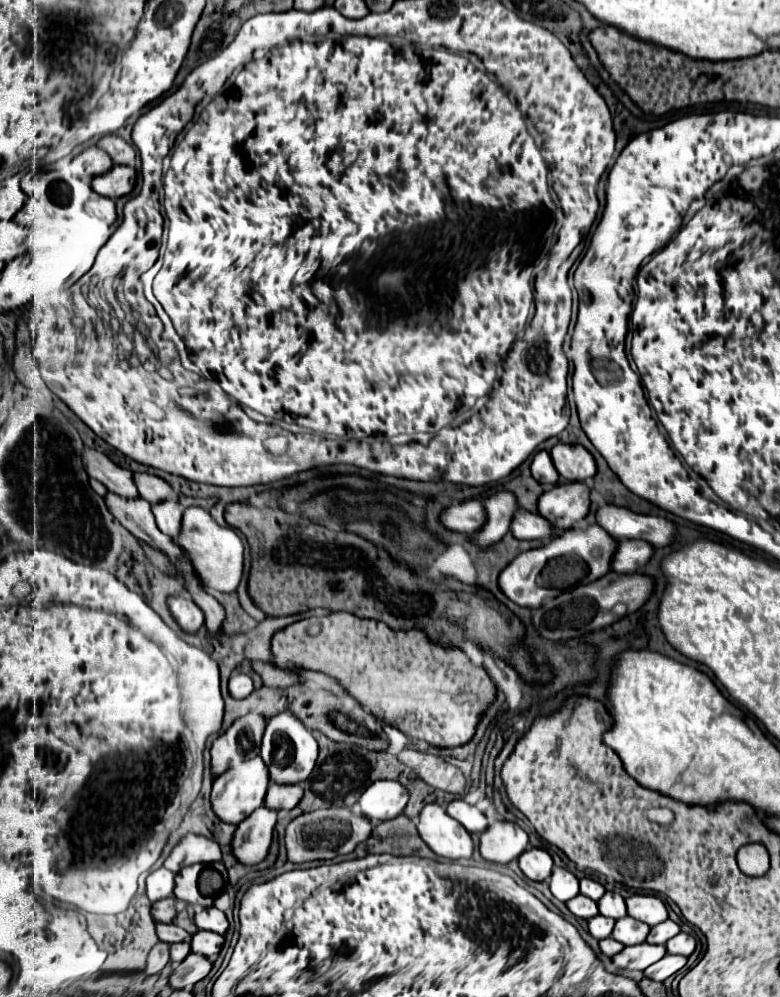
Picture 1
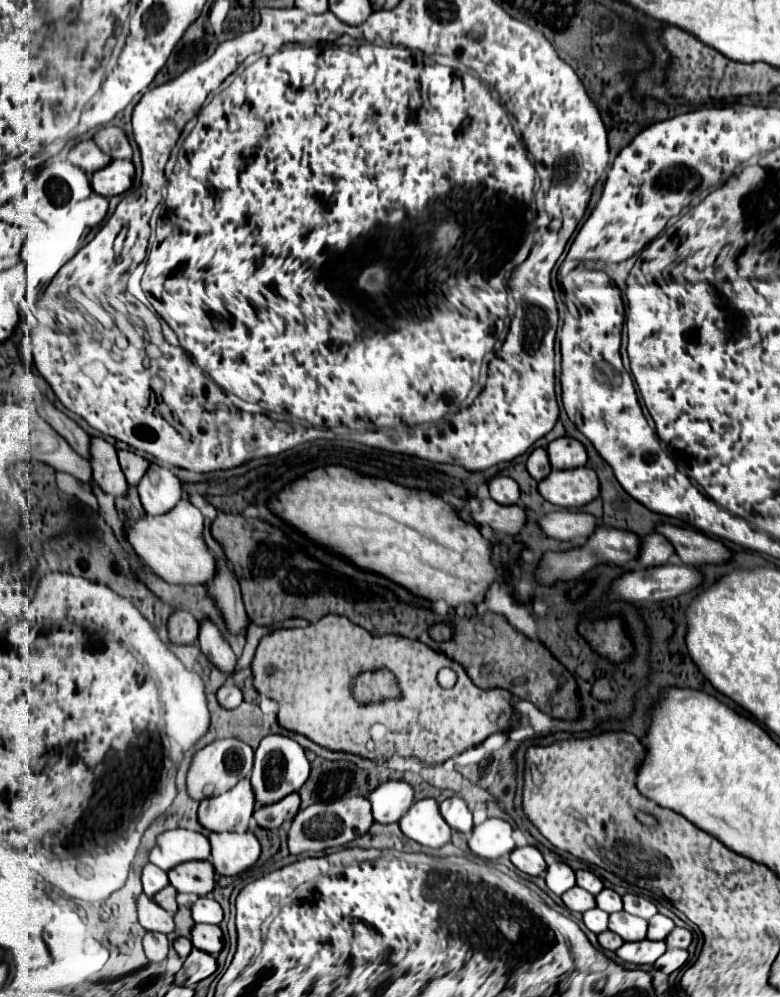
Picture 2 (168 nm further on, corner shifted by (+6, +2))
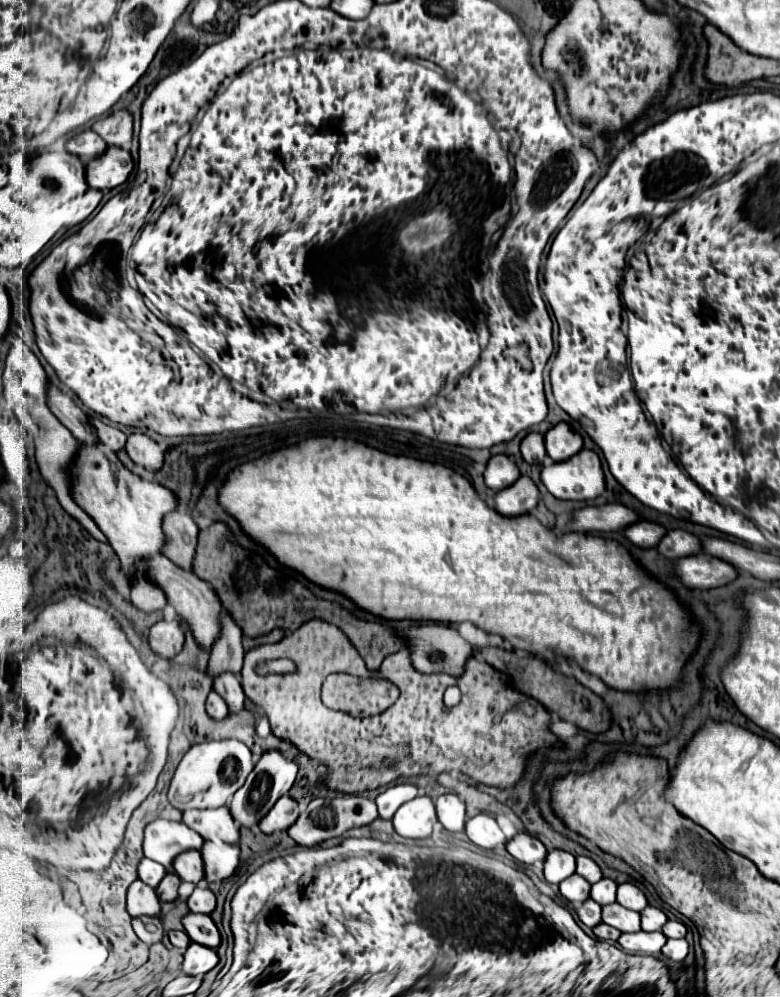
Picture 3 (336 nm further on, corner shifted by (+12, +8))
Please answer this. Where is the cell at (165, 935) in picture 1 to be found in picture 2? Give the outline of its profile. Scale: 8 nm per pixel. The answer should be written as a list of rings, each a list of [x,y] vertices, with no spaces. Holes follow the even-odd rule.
[[[141,895],[137,899],[137,915],[139,915],[139,923],[147,931],[159,931],[159,933],[167,935],[175,929],[173,915],[169,915],[163,907],[159,907],[151,897]]]

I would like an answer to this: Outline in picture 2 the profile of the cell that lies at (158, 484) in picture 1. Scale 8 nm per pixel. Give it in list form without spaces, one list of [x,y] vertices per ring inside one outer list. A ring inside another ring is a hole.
[[[127,449],[119,451],[119,463],[121,463],[121,469],[131,485],[137,485],[137,481],[149,469],[149,461],[143,455],[139,455],[135,451],[127,451]]]

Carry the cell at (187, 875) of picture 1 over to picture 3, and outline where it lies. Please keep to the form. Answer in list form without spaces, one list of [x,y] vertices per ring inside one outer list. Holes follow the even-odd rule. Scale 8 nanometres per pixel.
[[[199,851],[181,853],[181,855],[173,861],[173,871],[181,877],[181,881],[199,883],[199,881],[205,877],[201,853],[199,853]]]

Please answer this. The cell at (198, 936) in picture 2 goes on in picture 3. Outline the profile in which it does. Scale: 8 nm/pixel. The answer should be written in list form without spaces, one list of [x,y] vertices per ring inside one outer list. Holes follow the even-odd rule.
[[[189,913],[183,917],[183,927],[185,927],[185,933],[189,935],[191,941],[201,943],[201,945],[211,947],[211,949],[219,947],[221,937],[219,937],[219,931],[217,931],[217,927],[209,915]]]

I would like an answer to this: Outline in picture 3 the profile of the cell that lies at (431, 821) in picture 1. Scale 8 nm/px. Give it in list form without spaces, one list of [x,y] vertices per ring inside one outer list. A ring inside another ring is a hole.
[[[415,797],[403,803],[393,815],[393,827],[401,837],[409,839],[425,839],[431,835],[433,825],[437,823],[435,805],[431,797]]]

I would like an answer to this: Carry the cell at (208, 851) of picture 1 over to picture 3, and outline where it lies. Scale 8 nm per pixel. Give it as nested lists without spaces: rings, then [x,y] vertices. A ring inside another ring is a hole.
[[[151,821],[145,827],[145,841],[143,841],[143,853],[145,857],[161,863],[171,871],[173,859],[191,849],[201,849],[203,837],[187,827],[185,823],[175,821]]]

